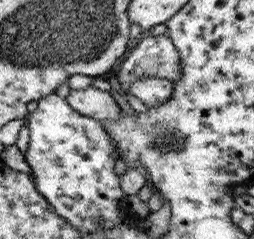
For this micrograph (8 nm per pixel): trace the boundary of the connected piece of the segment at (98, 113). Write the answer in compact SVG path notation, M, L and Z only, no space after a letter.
M89 86L84 90L71 90L65 98L67 104L83 116L98 122L123 117L120 106L108 92Z

